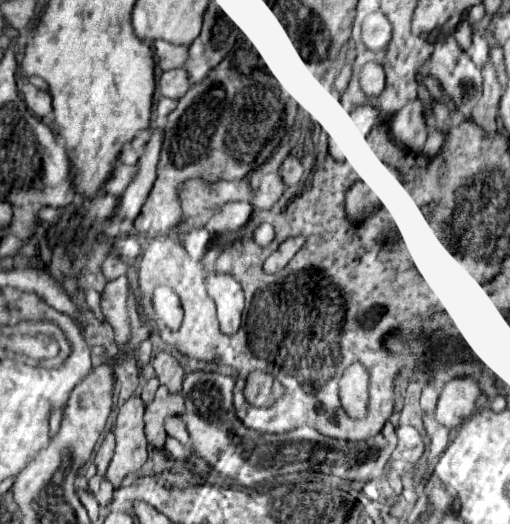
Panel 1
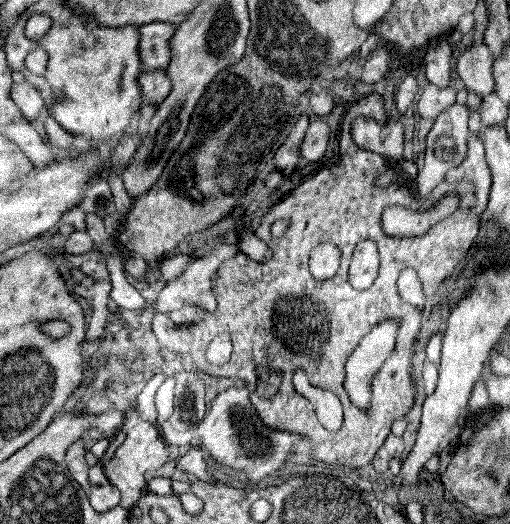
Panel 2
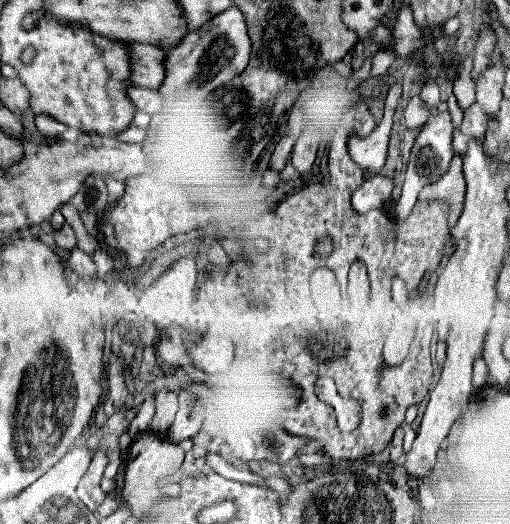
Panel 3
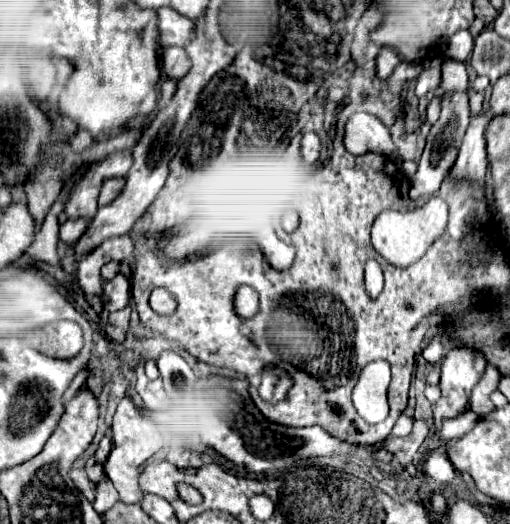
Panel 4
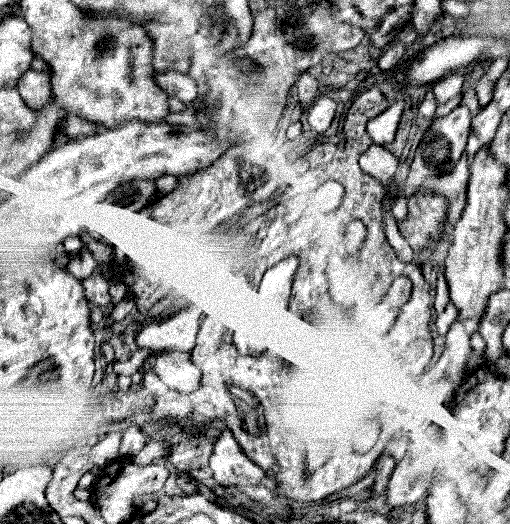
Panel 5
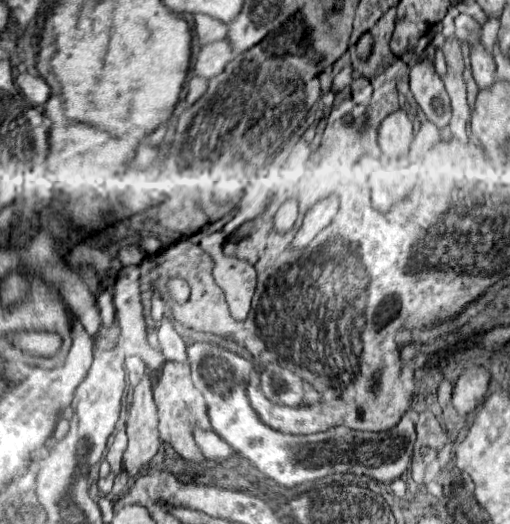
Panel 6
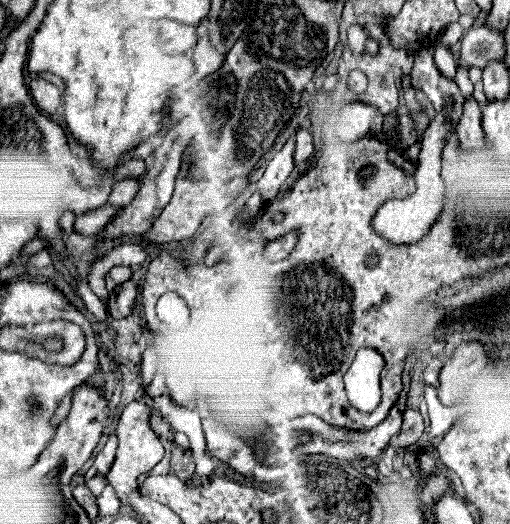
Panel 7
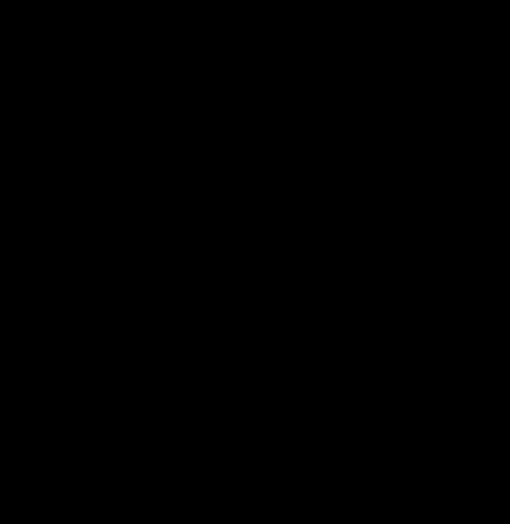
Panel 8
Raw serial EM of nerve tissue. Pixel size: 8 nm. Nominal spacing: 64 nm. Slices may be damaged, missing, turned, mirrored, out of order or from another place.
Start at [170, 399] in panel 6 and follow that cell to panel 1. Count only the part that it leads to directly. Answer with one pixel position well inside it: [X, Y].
[165, 405]

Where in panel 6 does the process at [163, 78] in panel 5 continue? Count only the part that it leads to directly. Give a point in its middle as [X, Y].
[212, 60]

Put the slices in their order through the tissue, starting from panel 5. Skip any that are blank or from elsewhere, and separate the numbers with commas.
5, 3, 2, 4, 7, 1, 6

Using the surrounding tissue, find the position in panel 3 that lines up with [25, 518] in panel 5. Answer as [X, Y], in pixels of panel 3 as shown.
[59, 513]

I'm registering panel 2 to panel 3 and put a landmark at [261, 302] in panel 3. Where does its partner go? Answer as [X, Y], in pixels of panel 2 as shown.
[266, 282]

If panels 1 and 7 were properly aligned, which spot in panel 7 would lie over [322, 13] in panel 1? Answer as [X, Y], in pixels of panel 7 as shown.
[310, 18]

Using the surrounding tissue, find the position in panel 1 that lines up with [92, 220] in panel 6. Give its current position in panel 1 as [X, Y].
[83, 240]

